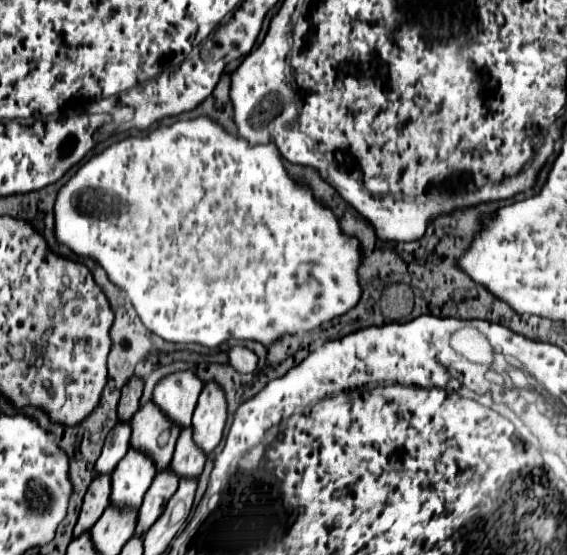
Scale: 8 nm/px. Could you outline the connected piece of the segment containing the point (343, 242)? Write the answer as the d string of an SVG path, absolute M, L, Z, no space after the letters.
M197 117L193 121L177 121L173 125L159 125L142 136L130 136L107 147L103 153L89 159L65 187L61 187L55 201L55 235L61 243L71 247L77 255L95 259L109 275L109 279L121 287L133 301L143 325L173 343L199 343L205 347L217 347L229 339L253 339L269 347L285 333L309 331L319 327L333 317L347 313L359 301L359 279L357 269L361 261L359 241L341 231L337 217L313 199L311 191L297 185L287 177L277 147L271 145L249 145L237 135L229 135L223 127L213 123L209 117Z

